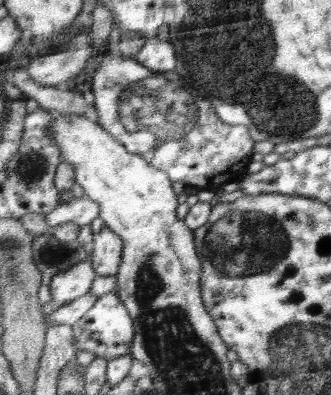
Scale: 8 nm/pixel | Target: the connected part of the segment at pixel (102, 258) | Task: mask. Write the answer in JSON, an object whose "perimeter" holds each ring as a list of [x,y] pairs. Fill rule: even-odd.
{"perimeter":[[[100,215],[90,222],[92,229],[94,273],[98,276],[114,276],[120,265],[122,255],[122,240],[115,232],[112,232]]]}

